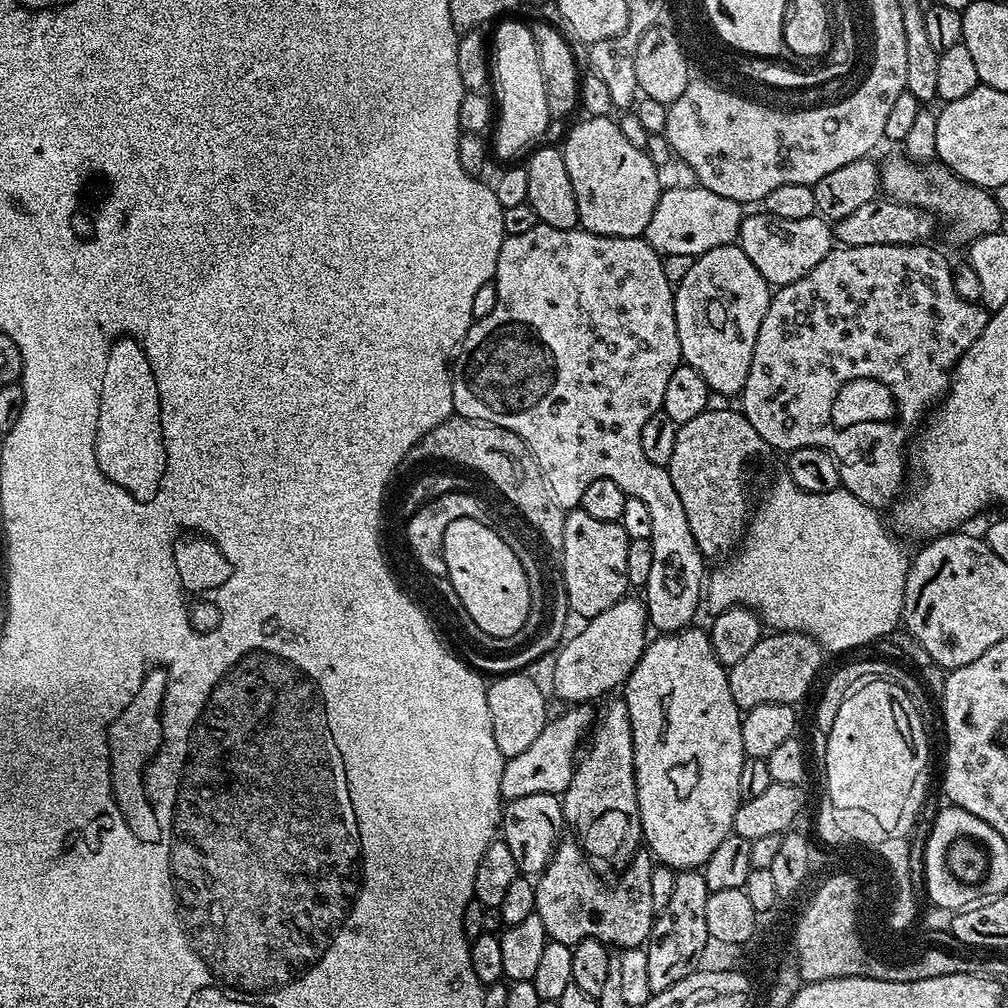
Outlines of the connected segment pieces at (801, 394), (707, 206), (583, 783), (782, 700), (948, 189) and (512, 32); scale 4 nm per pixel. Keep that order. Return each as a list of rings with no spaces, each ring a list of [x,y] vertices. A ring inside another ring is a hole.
[[[924,242],[853,248],[836,246],[814,266],[814,270],[802,274],[802,278],[794,282],[779,285],[773,291],[762,326],[758,326],[750,374],[746,374],[742,393],[743,414],[769,449],[777,448],[781,454],[787,454],[806,446],[825,448],[839,463],[841,485],[852,492],[854,498],[877,510],[882,509],[884,500],[896,490],[900,474],[896,447],[900,444],[898,432],[920,428],[929,409],[944,399],[952,382],[952,369],[965,350],[974,346],[982,330],[986,330],[990,315],[983,304],[962,298],[958,290],[954,290],[953,265],[948,264],[938,249],[928,246]],[[859,379],[888,382],[888,388],[892,388],[896,400],[900,400],[900,416],[892,416],[892,420],[884,420],[884,424],[872,424],[872,440],[887,440],[888,456],[892,456],[892,460],[876,460],[876,464],[884,464],[876,476],[868,476],[868,472],[860,476],[860,456],[852,453],[854,448],[864,452],[860,436],[854,436],[860,428],[840,419],[842,405],[849,399],[850,384]],[[812,394],[816,397],[810,402]]]
[[[665,187],[658,198],[658,206],[654,206],[654,214],[650,214],[650,222],[646,226],[643,239],[661,257],[695,258],[706,254],[706,250],[737,243],[740,223],[746,215],[745,209],[730,198],[722,198],[722,194],[714,194],[714,190],[691,187]]]
[[[612,699],[598,712],[591,725],[586,747],[570,778],[570,786],[562,794],[562,803],[567,827],[576,831],[575,839],[585,853],[593,861],[601,860],[612,868],[623,870],[641,851],[644,828],[640,824],[636,793],[630,714],[623,699]]]
[[[773,631],[761,635],[754,648],[736,665],[728,668],[734,702],[742,710],[763,704],[799,705],[799,700],[811,690],[819,674],[824,655],[826,652],[822,645],[806,632]]]
[[[897,154],[889,158],[885,164],[879,165],[880,169],[880,192],[887,199],[896,200],[899,204],[908,204],[912,208],[919,208],[921,212],[929,217],[937,216],[940,220],[945,220],[944,232],[956,244],[967,246],[980,236],[985,236],[991,232],[1001,231],[1003,220],[1006,220],[1005,213],[1001,212],[995,195],[987,188],[979,188],[970,182],[966,182],[960,176],[955,176],[945,164],[939,162],[917,162],[909,160],[903,154]]]
[[[504,18],[491,29],[490,32],[490,84],[496,87],[494,104],[498,115],[494,120],[494,156],[504,162],[512,162],[523,148],[531,149],[537,143],[536,139],[547,130],[550,125],[548,107],[546,106],[546,82],[542,82],[542,66],[538,66],[538,46],[534,46],[534,34],[527,23],[523,24],[516,18]]]

